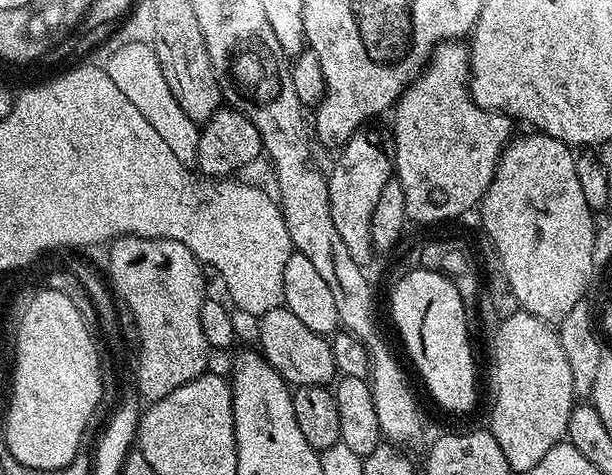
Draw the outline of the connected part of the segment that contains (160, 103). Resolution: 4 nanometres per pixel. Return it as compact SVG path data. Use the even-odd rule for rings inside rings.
M143 43L125 47L111 61L111 72L108 74L114 80L115 87L118 87L119 91L146 116L147 123L162 136L167 147L174 152L176 159L192 168L197 162L201 138L200 126L198 122L187 118L186 112L176 102L175 95L171 94L167 79L159 68L158 57L153 54L153 48Z

